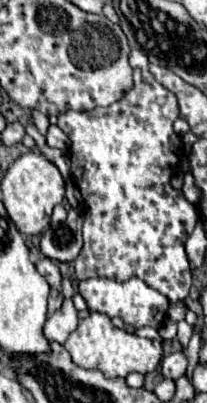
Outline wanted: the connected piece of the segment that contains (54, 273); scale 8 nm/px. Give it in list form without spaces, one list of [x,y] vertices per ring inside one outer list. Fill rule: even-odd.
[[[42,259],[36,265],[38,273],[48,281],[50,285],[50,301],[48,301],[48,313],[52,315],[62,305],[62,275],[58,265],[52,259]]]

